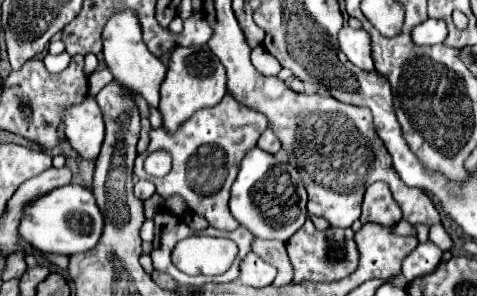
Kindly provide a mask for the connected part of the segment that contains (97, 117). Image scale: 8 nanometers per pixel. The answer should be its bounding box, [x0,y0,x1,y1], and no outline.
[62,96,104,158]

